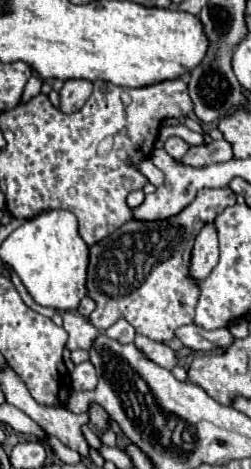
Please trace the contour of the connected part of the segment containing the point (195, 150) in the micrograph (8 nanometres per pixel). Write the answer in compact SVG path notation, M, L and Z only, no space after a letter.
M209 141L203 145L191 145L187 155L179 159L179 163L189 165L189 167L205 167L221 161L233 159L233 149L227 141Z

